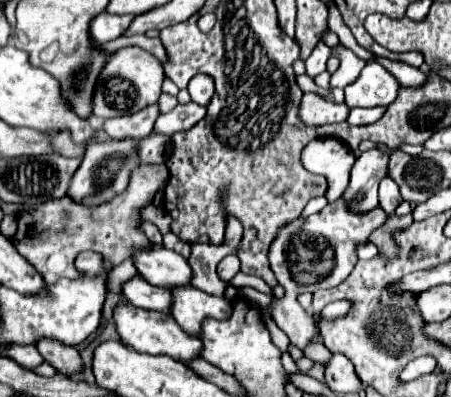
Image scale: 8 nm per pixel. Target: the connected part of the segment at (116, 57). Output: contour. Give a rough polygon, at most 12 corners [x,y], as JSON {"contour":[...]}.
{"contour":[[142,47],[108,53],[94,87],[102,119],[158,101],[164,69]]}

